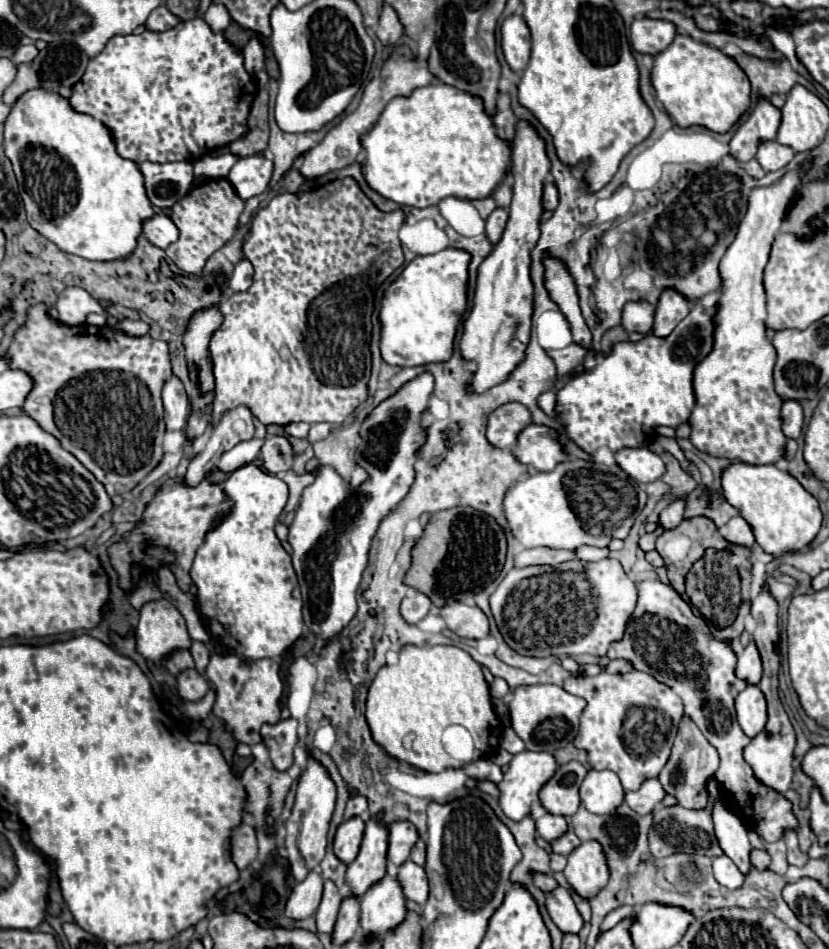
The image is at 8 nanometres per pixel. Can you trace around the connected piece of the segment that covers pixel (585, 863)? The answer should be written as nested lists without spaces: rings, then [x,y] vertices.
[[[582,842],[568,856],[568,864],[564,868],[566,882],[570,888],[584,900],[592,900],[608,882],[608,866],[606,858],[600,850],[598,842]]]

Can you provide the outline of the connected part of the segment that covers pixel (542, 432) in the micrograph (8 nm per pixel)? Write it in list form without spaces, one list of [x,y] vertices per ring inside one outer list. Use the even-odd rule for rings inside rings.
[[[530,424],[524,428],[514,454],[520,462],[534,464],[540,472],[548,472],[556,464],[568,460],[568,454],[558,442],[558,432],[540,424]]]

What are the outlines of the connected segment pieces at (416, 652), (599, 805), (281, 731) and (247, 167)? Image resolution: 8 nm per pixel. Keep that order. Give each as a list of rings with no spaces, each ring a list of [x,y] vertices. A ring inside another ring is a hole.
[[[404,646],[394,666],[378,670],[368,688],[366,722],[372,738],[390,756],[426,772],[460,768],[464,762],[452,760],[442,748],[440,736],[446,726],[464,726],[476,742],[476,758],[490,758],[498,748],[500,720],[490,702],[490,688],[482,668],[472,656],[456,646]]]
[[[590,770],[580,786],[582,804],[594,814],[610,814],[624,800],[624,790],[612,770]]]
[[[294,718],[262,726],[262,744],[266,746],[276,770],[288,770],[294,762],[292,752],[294,752],[294,742],[298,740],[296,728],[298,722]]]
[[[260,154],[238,158],[228,174],[228,182],[234,186],[242,200],[258,196],[266,190],[272,178],[272,162]]]

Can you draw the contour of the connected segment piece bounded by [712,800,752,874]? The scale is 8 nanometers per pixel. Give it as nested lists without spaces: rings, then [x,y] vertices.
[[[716,800],[712,806],[712,822],[714,822],[714,832],[718,838],[720,848],[724,854],[738,866],[742,874],[748,874],[750,870],[750,842],[746,828],[742,826],[740,818],[730,810],[728,802]]]

